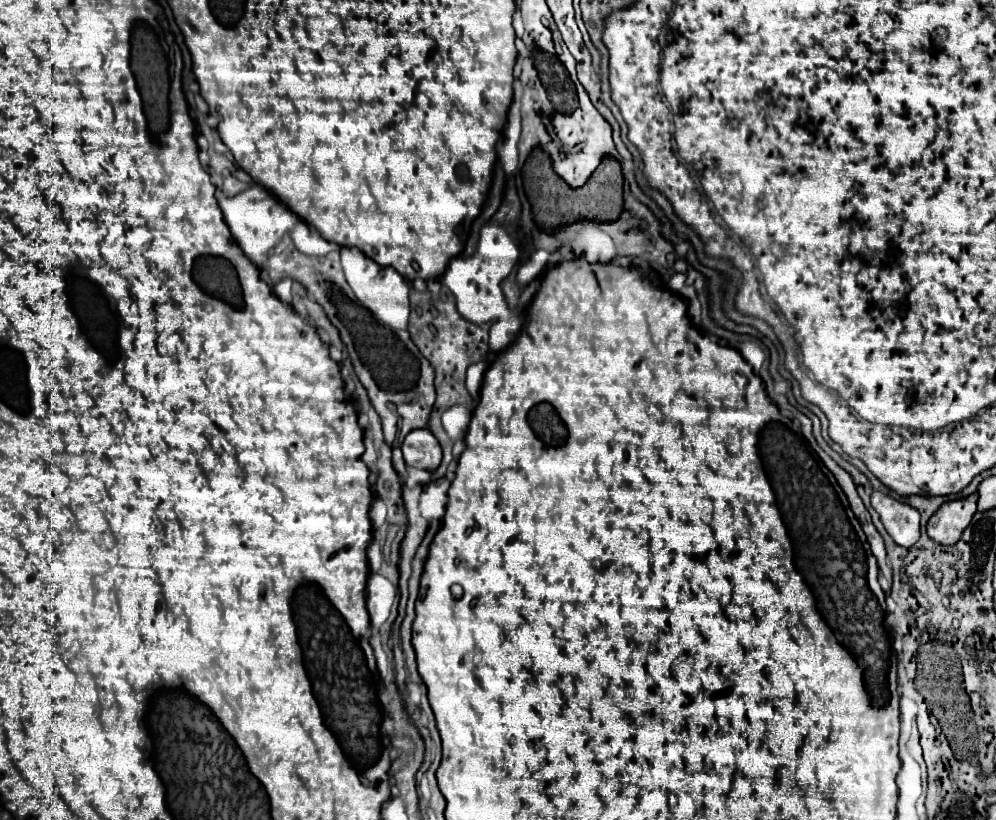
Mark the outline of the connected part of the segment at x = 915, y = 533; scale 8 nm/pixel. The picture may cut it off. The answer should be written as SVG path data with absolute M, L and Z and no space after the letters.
M880 492L872 494L872 508L880 514L880 520L886 532L894 538L896 544L910 548L920 538L920 512L892 496L884 496Z

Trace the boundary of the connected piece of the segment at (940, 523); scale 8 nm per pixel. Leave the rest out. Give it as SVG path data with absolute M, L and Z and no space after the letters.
M978 494L944 502L928 520L928 536L938 544L956 544L976 512Z

